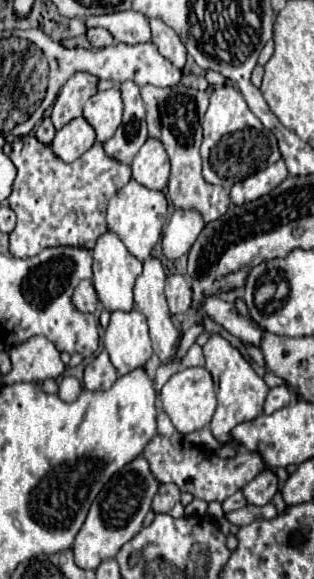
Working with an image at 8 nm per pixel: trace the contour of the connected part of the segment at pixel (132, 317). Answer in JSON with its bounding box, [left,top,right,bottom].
[103,308,153,374]

